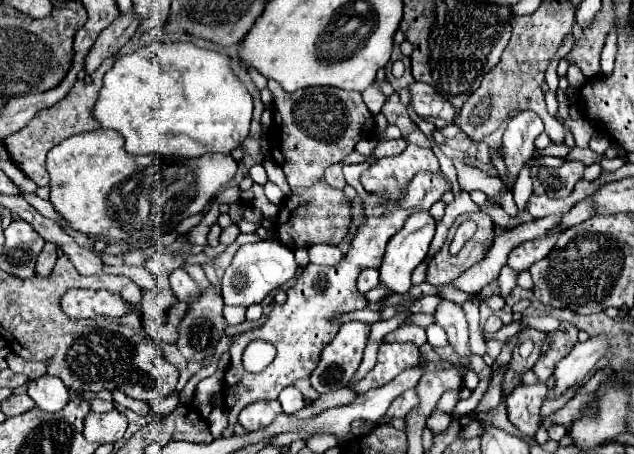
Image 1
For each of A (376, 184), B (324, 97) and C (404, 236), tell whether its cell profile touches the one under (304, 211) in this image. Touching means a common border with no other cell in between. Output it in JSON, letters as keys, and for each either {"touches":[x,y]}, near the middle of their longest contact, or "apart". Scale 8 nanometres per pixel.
{"A":"apart","B":{"touches":[308,187]},"C":"apart"}

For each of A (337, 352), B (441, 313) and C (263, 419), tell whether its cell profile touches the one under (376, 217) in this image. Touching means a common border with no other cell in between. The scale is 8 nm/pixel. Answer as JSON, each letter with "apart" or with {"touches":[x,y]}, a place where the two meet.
{"A":{"touches":[323,350]},"B":"apart","C":{"touches":[251,402]}}

